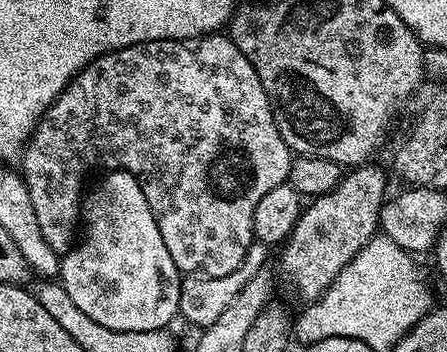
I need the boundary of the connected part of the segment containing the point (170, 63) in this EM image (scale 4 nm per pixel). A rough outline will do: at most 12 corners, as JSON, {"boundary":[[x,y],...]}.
{"boundary":[[229,34],[93,59],[20,156],[65,253],[132,173],[179,272],[232,273],[289,180]]}

